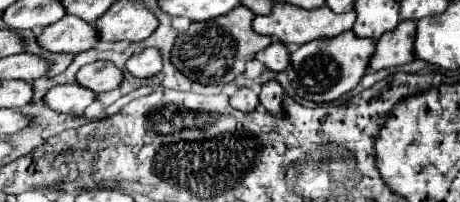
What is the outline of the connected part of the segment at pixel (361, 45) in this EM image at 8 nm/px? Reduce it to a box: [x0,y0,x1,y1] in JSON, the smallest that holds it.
[291,30,375,102]

